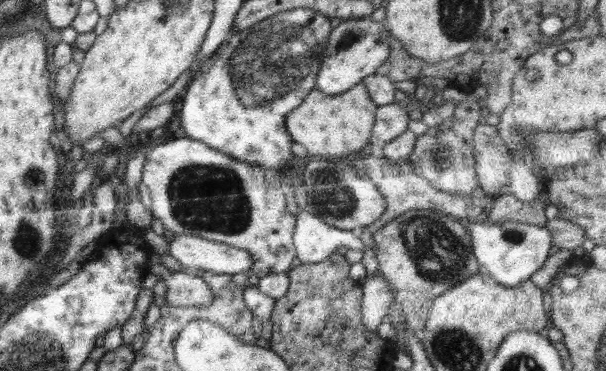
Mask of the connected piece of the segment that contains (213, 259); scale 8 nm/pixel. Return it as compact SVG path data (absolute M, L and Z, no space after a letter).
M167 234L168 251L174 256L183 270L203 273L212 271L218 274L236 274L251 268L253 258L247 250L214 242L190 234Z

